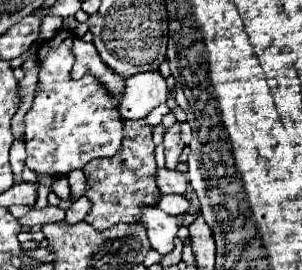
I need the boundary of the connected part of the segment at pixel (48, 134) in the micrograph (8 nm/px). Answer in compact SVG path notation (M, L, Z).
M59 30L51 40L41 44L39 48L39 82L31 110L25 114L25 146L27 146L27 168L37 174L49 176L65 176L71 170L83 168L93 158L113 156L121 146L121 128L123 122L119 114L115 114L115 100L97 84L97 79L86 74L80 80L71 79L71 66L73 66L73 34L69 30Z

